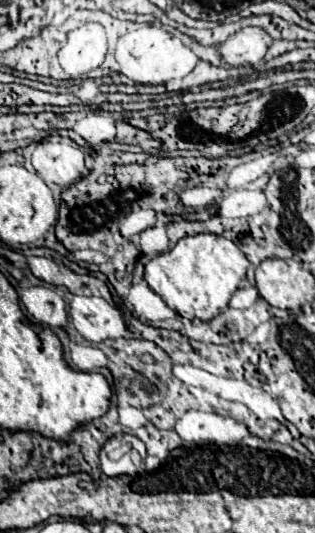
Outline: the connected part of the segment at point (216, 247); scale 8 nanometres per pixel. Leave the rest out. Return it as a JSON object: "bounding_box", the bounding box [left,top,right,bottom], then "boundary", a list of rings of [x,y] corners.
{"bounding_box":[145,234,249,320],"boundary":[[[195,234],[181,238],[173,250],[155,256],[145,264],[145,280],[153,292],[157,292],[171,310],[181,314],[183,318],[199,318],[211,320],[223,308],[231,294],[245,280],[249,260],[241,252],[241,248],[217,234]]]}

